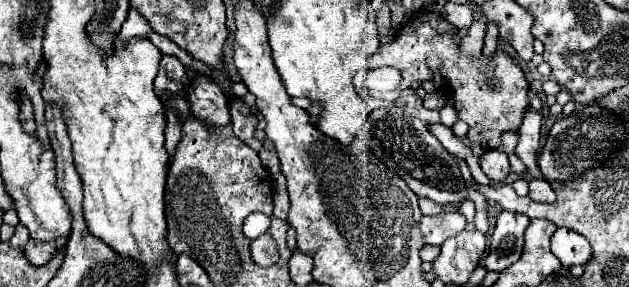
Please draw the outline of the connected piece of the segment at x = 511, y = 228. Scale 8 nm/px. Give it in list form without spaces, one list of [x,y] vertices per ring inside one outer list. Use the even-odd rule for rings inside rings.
[[[503,211],[497,219],[495,231],[489,239],[489,251],[483,257],[483,267],[487,271],[505,271],[515,261],[519,261],[523,243],[525,243],[525,229],[529,219],[519,213]]]

